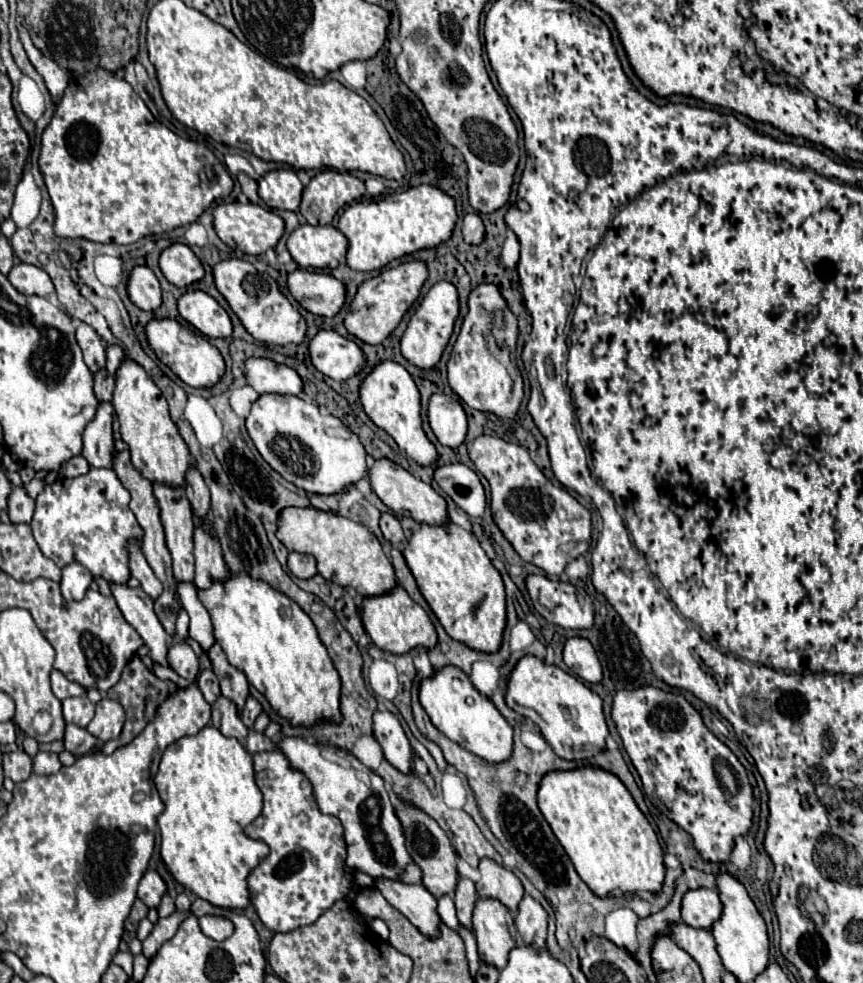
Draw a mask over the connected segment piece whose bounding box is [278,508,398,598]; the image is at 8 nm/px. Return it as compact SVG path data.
M286 508L280 514L278 538L290 552L312 554L318 562L318 572L326 580L344 588L350 586L362 598L388 594L398 584L394 566L382 552L378 538L366 526L346 516L328 514L316 508Z

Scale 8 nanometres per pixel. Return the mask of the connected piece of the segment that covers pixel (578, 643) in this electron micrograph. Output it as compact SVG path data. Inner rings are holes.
M570 638L564 646L566 666L582 680L590 684L600 684L602 668L594 646L586 638Z

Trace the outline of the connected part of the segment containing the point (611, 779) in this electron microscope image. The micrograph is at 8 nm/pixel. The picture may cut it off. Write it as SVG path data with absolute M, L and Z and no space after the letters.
M576 768L570 772L548 772L538 790L538 806L554 830L556 838L570 856L578 876L596 896L610 896L614 890L622 894L658 894L664 884L664 850L646 816L636 806L634 798L618 776L600 768Z

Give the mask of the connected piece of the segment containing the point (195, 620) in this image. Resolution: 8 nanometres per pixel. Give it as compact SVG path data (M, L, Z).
M188 582L180 584L178 594L180 594L180 602L182 602L184 610L190 616L190 638L194 638L202 646L202 650L208 652L214 644L210 614L206 612L204 604L198 600L194 584L188 584Z

